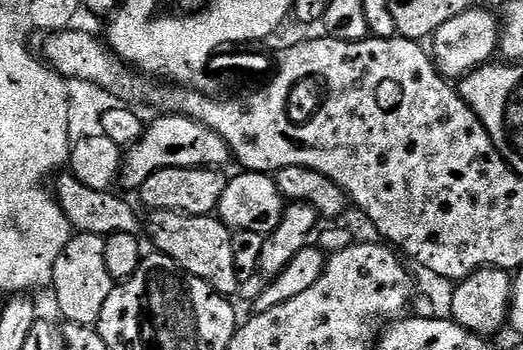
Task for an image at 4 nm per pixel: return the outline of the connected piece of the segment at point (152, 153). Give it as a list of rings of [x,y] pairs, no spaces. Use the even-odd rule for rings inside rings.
[[[163,114],[146,125],[143,139],[133,147],[126,149],[121,169],[121,184],[131,190],[137,190],[149,178],[149,174],[157,174],[157,170],[170,168],[217,168],[223,164],[231,164],[233,157],[225,138],[213,130],[209,130],[201,122],[188,116]]]

